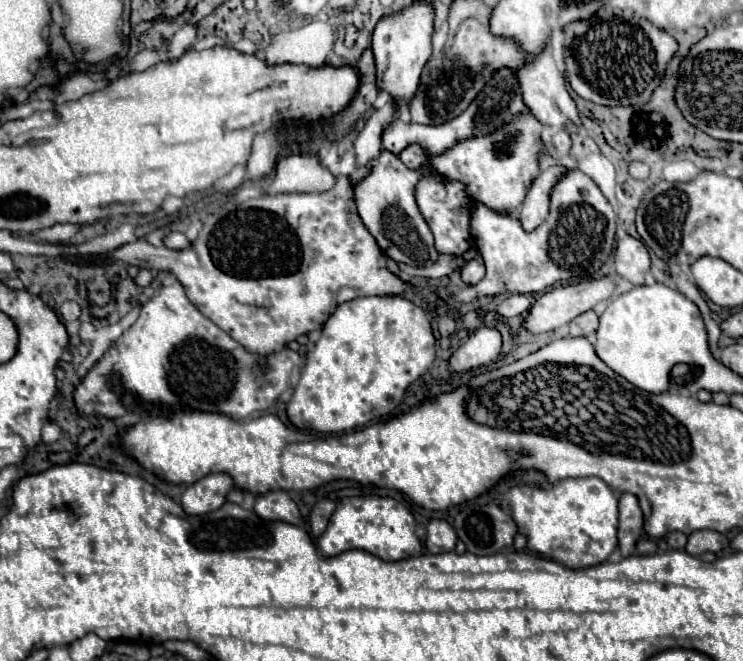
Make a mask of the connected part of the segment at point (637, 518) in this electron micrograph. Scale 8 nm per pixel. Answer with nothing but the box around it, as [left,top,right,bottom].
[618,494,642,556]

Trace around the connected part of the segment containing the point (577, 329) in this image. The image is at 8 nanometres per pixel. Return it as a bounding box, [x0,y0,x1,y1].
[570,310,598,336]

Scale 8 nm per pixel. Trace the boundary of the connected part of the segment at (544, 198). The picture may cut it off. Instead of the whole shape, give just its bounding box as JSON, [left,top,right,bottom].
[520,164,570,230]

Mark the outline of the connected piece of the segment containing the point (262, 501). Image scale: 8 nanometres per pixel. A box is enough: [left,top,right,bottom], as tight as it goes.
[254,490,302,524]

